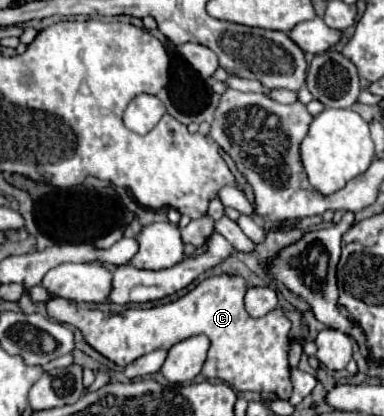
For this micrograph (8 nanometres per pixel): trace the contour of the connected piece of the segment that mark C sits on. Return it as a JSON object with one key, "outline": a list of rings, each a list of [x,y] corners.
{"outline":[[[223,274],[199,282],[189,294],[179,300],[155,308],[127,308],[123,314],[105,314],[101,310],[79,308],[59,296],[45,302],[45,308],[53,320],[75,326],[93,350],[121,368],[131,364],[135,358],[149,354],[151,350],[167,350],[179,340],[195,334],[205,334],[211,342],[207,350],[209,358],[201,370],[205,378],[221,378],[239,392],[267,392],[287,400],[291,396],[287,362],[291,322],[281,308],[275,308],[261,318],[251,318],[243,304],[245,288],[247,286],[241,276]]]}

